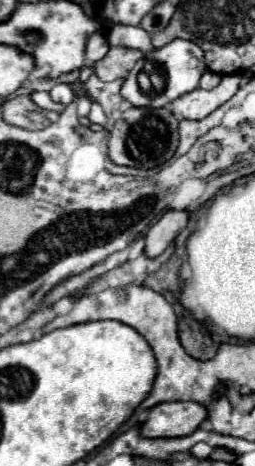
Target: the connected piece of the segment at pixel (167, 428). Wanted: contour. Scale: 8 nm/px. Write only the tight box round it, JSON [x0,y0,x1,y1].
[142,401,208,437]

